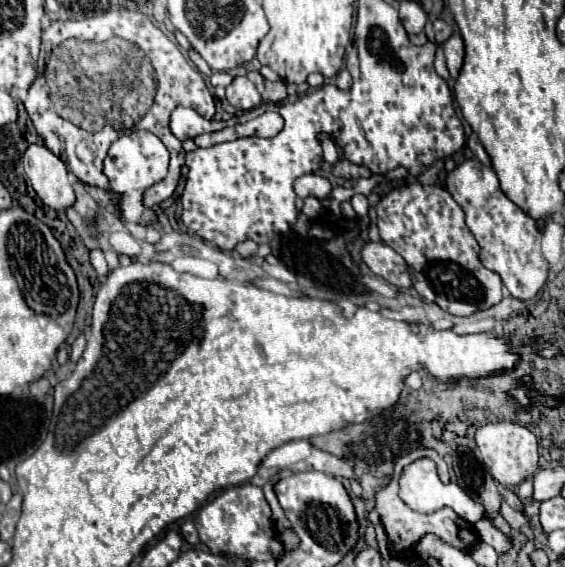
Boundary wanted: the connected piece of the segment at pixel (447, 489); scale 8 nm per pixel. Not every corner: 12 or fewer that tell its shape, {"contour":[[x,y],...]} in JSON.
{"contour":[[428,457],[406,465],[400,499],[418,513],[452,507],[474,524],[484,507],[442,483]]}

